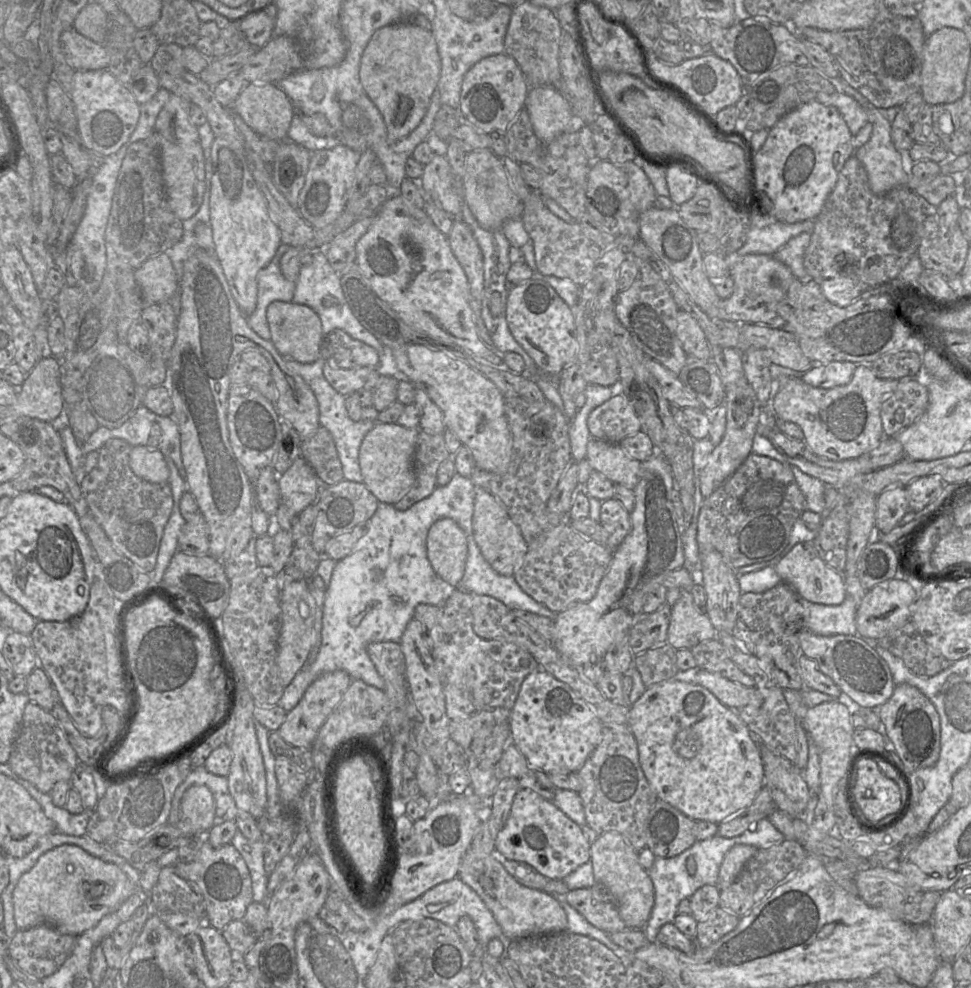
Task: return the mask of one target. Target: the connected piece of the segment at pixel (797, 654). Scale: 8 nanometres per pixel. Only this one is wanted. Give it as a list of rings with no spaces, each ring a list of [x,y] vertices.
[[[780,582],[775,587],[762,592],[745,592],[739,598],[739,620],[745,623],[750,631],[754,644],[753,655],[756,656],[761,667],[770,679],[781,689],[803,691],[807,689],[798,673],[798,660],[803,656],[797,632],[803,628],[804,608],[798,601],[799,595],[785,582]]]

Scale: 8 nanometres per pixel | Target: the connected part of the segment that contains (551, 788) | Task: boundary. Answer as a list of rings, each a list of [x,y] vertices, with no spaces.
[[[509,745],[495,765],[495,774],[503,778],[516,779],[521,788],[528,788],[552,801],[557,787],[542,770],[532,766],[526,757],[516,748]]]

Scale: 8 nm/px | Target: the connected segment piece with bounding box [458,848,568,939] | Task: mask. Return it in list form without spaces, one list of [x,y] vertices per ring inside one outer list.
[[[468,848],[462,857],[458,877],[483,900],[510,939],[543,934],[568,932],[567,916],[559,900],[554,896],[526,887],[511,876],[502,863],[480,849]]]

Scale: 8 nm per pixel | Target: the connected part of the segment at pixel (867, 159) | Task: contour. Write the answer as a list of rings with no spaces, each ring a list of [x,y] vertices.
[[[842,78],[838,79],[839,90],[852,98],[854,98],[866,111],[868,122],[872,125],[872,133],[870,139],[854,151],[854,156],[863,164],[869,181],[871,191],[876,195],[884,195],[897,186],[908,186],[910,176],[908,175],[902,164],[902,157],[893,145],[891,139],[891,123],[880,113],[879,109],[874,107],[861,93],[851,87]]]

